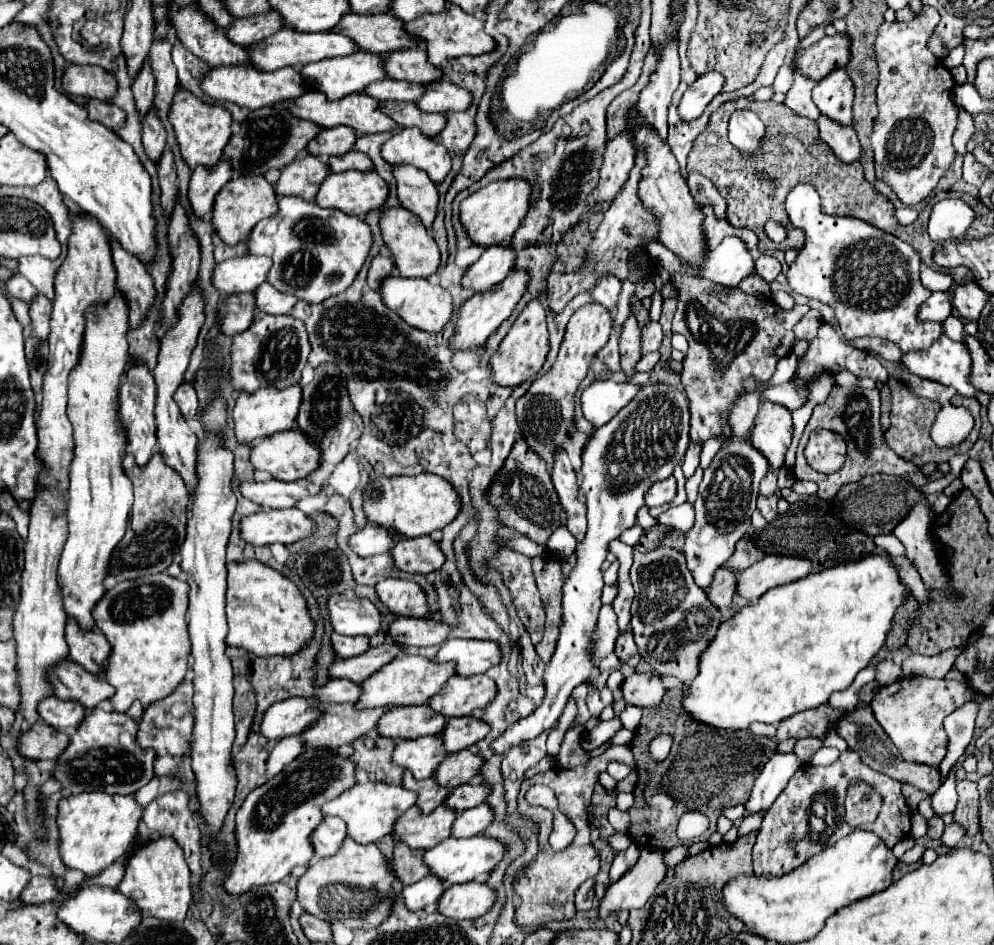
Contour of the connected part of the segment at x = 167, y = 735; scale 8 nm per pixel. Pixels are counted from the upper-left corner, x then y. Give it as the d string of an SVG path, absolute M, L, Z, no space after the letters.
M184 679L168 697L152 703L144 709L144 715L138 723L138 745L142 749L154 749L158 757L162 755L184 755L192 741L194 729L194 703L192 703L194 687L190 679Z

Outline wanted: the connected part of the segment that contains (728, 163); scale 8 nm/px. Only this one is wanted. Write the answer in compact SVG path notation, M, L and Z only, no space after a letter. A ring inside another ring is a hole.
M736 99L730 103L724 103L714 115L710 117L710 127L694 141L694 147L688 155L688 173L702 173L714 185L718 187L720 195L726 199L726 219L732 227L750 227L760 235L760 241L766 241L764 223L768 219L774 219L788 227L788 239L786 243L790 247L800 247L804 241L802 229L792 227L788 213L784 209L786 195L796 187L796 183L808 183L812 185L820 199L822 199L822 213L834 215L834 217L856 217L866 221L868 225L874 225L890 235L896 235L904 243L910 243L914 251L920 255L920 261L928 267L934 267L932 253L934 243L930 241L926 233L926 217L920 215L914 225L900 227L894 219L894 207L892 203L876 193L876 189L864 179L860 161L854 163L842 163L832 149L818 139L818 127L816 121L802 119L796 115L790 115L786 107L774 101L752 101L752 99ZM736 109L748 109L756 113L764 125L766 125L766 139L764 139L764 153L758 157L742 157L730 143L728 143L728 119Z

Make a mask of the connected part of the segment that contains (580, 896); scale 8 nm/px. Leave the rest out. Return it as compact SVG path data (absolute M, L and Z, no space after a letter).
M588 879L576 891L576 909L588 911L592 907L594 907L594 879Z

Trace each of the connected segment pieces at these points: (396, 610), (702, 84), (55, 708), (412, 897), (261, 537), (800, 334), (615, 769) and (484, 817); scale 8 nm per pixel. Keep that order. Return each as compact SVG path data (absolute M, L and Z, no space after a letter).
M384 579L376 585L376 595L380 603L394 615L404 617L426 617L428 605L426 595L414 581L404 579Z
M708 71L706 75L698 77L682 95L680 105L678 105L678 115L684 121L692 121L696 119L704 107L720 93L724 85L722 75L718 75L716 71Z
M48 695L38 703L38 715L44 723L56 727L58 731L76 729L80 719L84 719L84 709L72 699L58 699L56 695Z
M426 875L414 885L408 885L402 889L402 899L404 905L410 911L420 911L420 909L434 909L434 903L438 901L438 895L442 895L444 887L434 879L432 875Z
M298 509L260 511L240 519L240 535L252 545L296 543L310 535L310 531L314 531L314 521Z
M810 309L810 311L808 311L808 315L804 315L804 317L800 319L800 323L794 327L794 333L796 333L796 337L798 337L798 339L812 341L812 339L814 339L814 335L816 335L816 331L818 331L818 327L820 327L820 323L822 323L820 311Z
M612 761L612 763L608 763L608 775L614 779L614 781L622 781L624 777L628 777L630 775L630 767L626 767L626 765L622 765L622 763L616 763L616 761Z
M478 805L474 809L466 809L456 815L456 821L452 825L452 837L474 837L480 835L492 821L492 809L488 805Z

